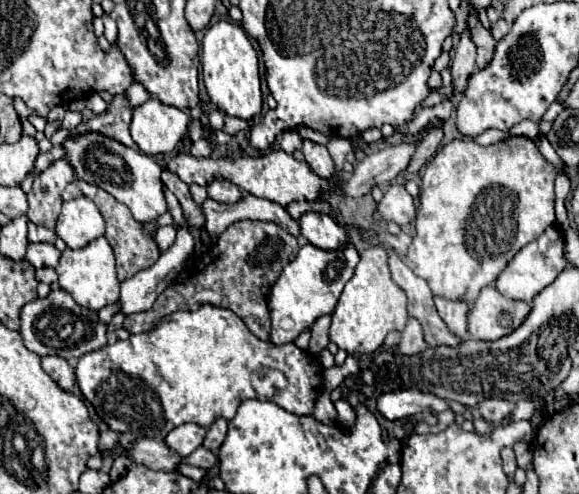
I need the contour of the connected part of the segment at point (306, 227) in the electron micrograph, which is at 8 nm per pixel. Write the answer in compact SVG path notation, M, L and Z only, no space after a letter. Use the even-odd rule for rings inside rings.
M309 211L299 217L301 235L315 247L335 251L347 243L345 229L327 213Z

